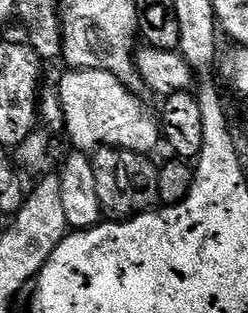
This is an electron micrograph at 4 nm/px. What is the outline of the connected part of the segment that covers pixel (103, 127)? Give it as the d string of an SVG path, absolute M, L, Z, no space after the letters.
M69 69L61 81L59 96L63 115L65 116L64 136L69 136L72 148L77 151L96 151L102 147L111 149L126 149L136 153L152 154L157 141L162 140L163 134L156 116L149 114L149 109L133 94L130 86L123 84L115 75L102 69Z

